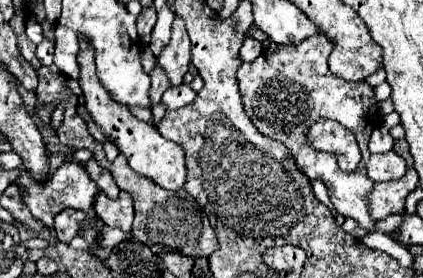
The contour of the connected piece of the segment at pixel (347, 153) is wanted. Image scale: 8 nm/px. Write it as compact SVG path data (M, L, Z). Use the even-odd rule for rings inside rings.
M319 120L309 128L309 144L319 152L331 152L339 167L348 173L354 172L361 161L361 152L355 136L333 120Z

